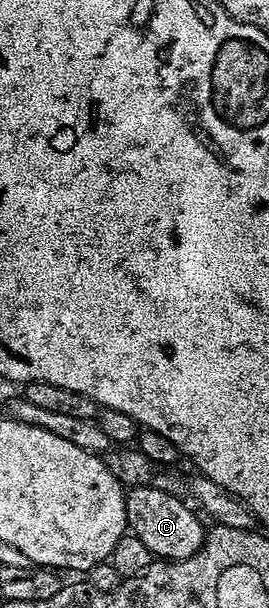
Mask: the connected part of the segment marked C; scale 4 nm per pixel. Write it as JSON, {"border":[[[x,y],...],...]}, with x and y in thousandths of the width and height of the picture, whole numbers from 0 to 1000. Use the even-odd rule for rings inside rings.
{"border":[[[487,801],[468,808],[468,865],[506,883],[520,883],[520,890],[535,890],[535,896],[550,896],[561,914],[591,921],[628,923],[714,916],[714,910],[729,910],[751,891],[766,888],[770,868],[751,867],[747,857],[736,855],[740,842],[703,826],[691,826],[695,829],[677,826],[691,824],[658,814],[628,814],[561,801]]]}

